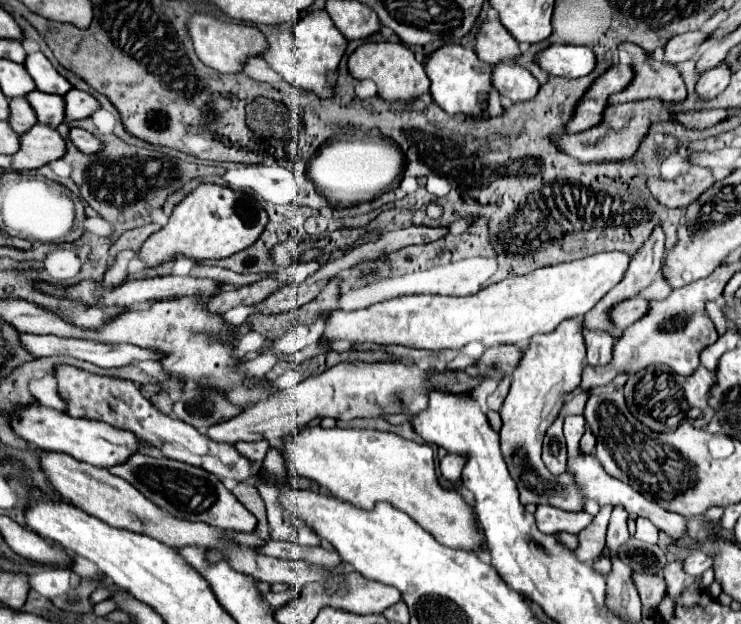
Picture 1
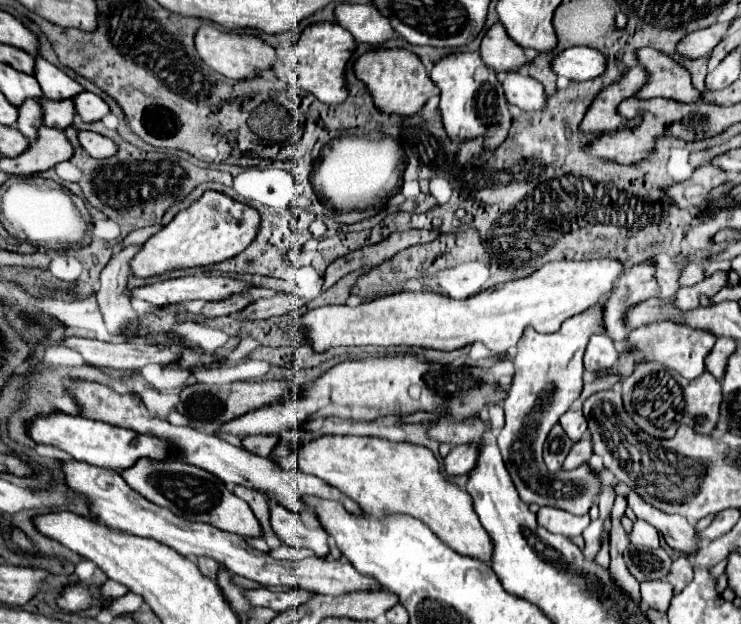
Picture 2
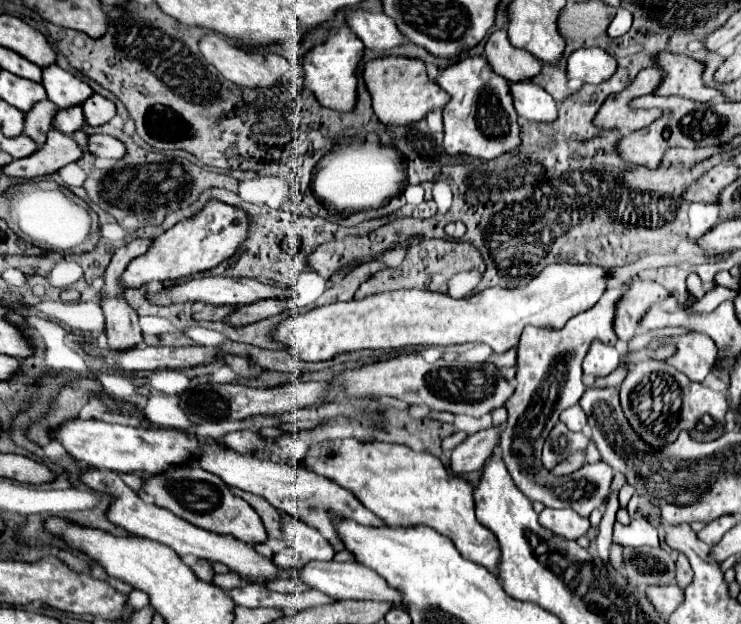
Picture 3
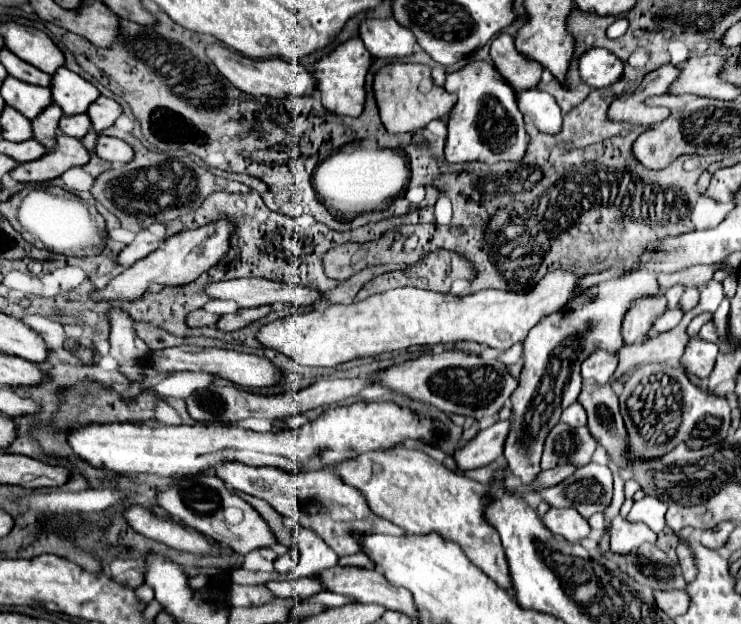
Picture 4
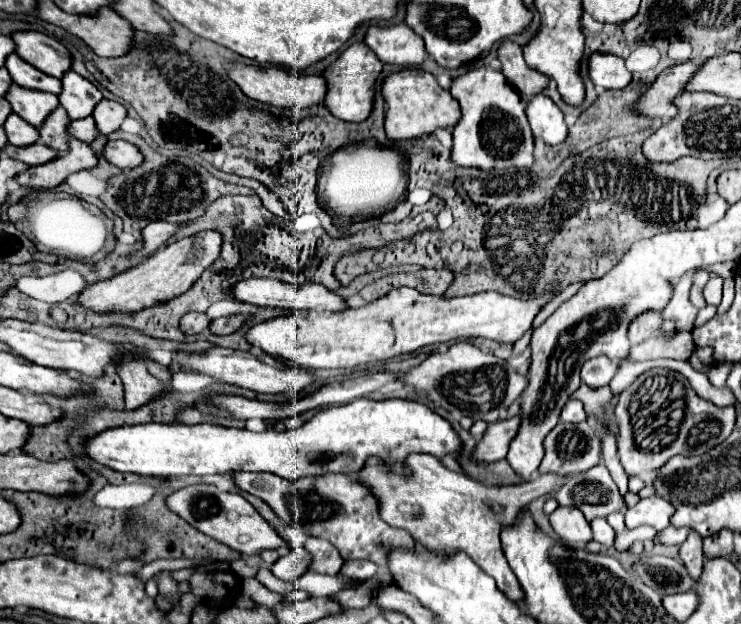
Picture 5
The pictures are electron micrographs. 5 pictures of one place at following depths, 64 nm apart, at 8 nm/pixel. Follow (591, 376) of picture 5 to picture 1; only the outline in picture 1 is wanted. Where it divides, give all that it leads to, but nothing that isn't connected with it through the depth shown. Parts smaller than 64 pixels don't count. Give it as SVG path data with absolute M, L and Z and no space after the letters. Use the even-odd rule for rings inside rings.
M600 330L586 332L586 364L588 366L604 366L612 362L612 346L614 338Z

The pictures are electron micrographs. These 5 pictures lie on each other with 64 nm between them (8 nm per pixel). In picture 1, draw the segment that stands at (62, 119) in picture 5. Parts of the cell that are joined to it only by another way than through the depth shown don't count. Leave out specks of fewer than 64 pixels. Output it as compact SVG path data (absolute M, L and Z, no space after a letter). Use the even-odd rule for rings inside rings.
M12 98L10 100L10 126L14 128L14 132L28 132L36 122L36 112L32 106L28 106L26 98Z

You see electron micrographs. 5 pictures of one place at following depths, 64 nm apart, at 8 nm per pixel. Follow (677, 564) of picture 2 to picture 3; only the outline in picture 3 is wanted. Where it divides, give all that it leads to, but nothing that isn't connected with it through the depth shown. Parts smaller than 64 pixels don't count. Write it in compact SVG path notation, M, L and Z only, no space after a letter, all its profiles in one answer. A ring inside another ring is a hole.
M678 552L678 560L676 560L676 580L680 588L686 588L686 584L692 580L692 568L682 552Z

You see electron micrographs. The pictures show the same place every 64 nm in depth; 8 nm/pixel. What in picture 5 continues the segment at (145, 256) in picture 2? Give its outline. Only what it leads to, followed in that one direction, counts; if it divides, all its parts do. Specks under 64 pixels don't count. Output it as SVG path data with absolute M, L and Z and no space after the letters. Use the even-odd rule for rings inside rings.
M212 230L198 232L196 236L178 240L168 246L160 246L152 256L148 256L138 266L134 266L114 278L100 280L100 282L84 288L78 296L78 304L96 314L108 314L108 312L134 314L134 312L142 312L146 308L164 304L164 302L174 300L176 296L184 294L196 282L196 278L220 256L220 248L222 248L222 236Z

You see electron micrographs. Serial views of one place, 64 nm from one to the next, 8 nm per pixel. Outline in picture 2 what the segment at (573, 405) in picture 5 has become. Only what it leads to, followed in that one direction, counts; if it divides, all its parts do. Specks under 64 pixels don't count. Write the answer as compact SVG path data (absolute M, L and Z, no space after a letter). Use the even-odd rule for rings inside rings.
M570 408L568 412L564 412L564 416L560 416L560 424L572 440L580 440L582 434L586 432L584 414L582 414L582 410L576 410L576 408Z

